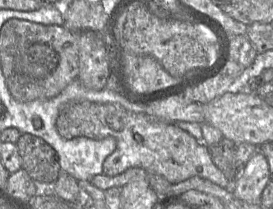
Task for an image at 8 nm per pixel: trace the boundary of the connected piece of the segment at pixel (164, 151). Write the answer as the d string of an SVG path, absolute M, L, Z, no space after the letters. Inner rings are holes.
M70 101L61 107L56 128L60 136L65 139L115 138L116 149L103 163L104 175L116 176L129 168L139 167L164 177L171 184L197 176L223 188L231 188L231 181L212 161L208 146L198 142L176 124L165 123L146 113L129 111L120 104Z

